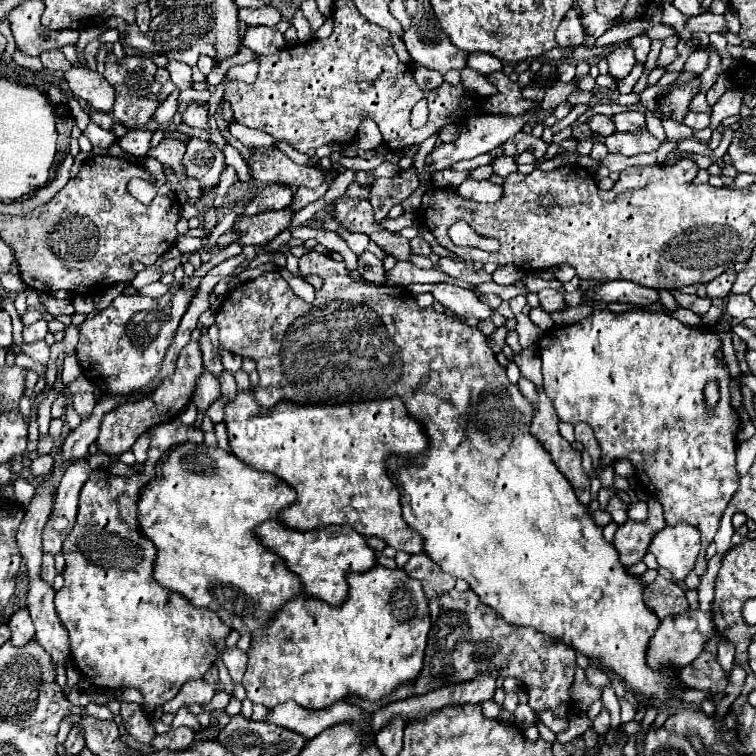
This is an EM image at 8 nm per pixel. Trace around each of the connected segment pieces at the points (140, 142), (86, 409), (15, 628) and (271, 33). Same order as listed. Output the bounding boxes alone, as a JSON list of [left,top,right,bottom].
[[117,128,151,156],[73,392,95,418],[9,608,35,646],[243,26,285,56]]

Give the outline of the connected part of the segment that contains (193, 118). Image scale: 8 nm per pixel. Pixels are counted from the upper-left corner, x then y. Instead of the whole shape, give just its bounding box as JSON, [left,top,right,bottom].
[183,102,207,128]

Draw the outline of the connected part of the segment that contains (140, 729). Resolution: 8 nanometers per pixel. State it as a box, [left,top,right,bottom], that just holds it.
[121,702,155,744]

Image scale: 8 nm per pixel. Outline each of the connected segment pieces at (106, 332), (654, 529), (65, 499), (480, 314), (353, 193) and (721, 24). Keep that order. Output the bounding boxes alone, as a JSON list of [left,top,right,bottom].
[[75,288,197,394],[613,495,666,568],[43,460,91,556],[409,284,493,320],[342,182,371,198],[687,12,741,46]]

